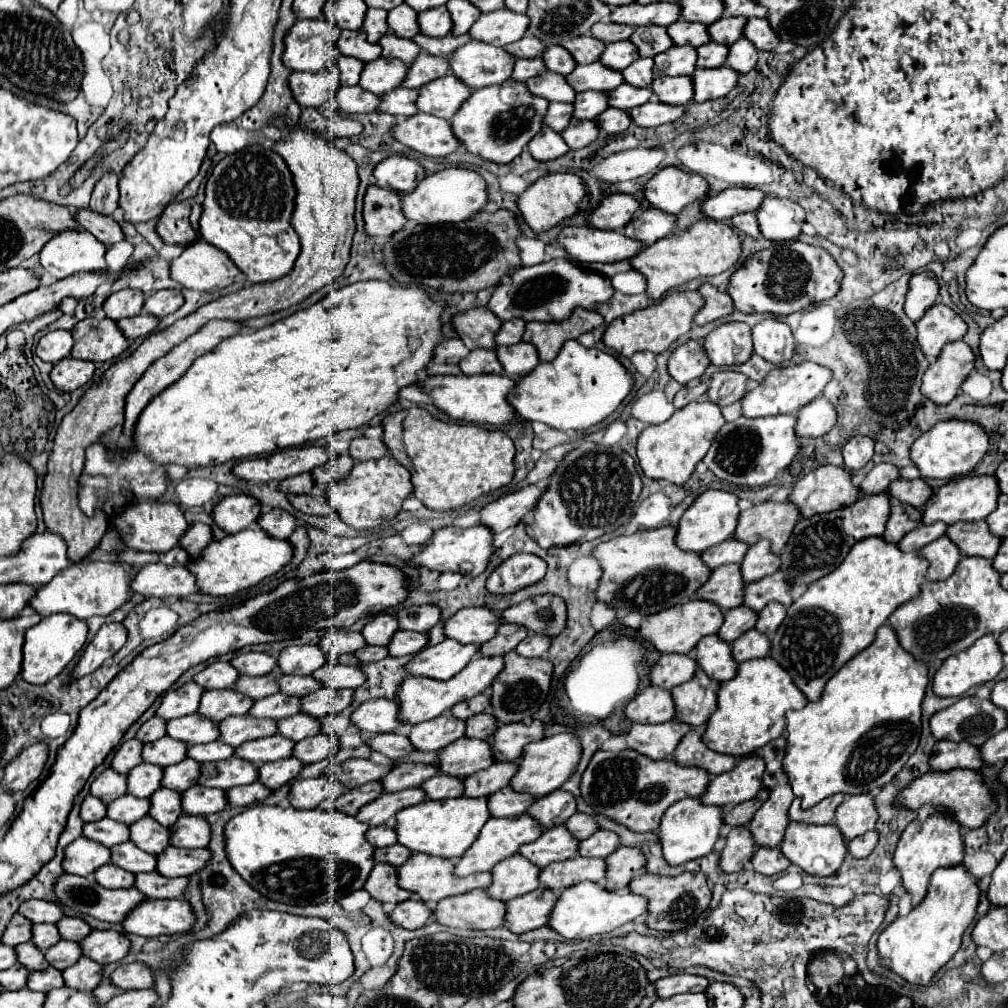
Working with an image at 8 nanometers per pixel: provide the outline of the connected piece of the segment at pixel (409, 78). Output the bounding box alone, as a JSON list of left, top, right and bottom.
[402,51,448,89]

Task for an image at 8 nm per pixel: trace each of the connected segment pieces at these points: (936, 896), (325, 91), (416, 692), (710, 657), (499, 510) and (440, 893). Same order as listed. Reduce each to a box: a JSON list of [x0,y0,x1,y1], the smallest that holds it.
[[876,867,980,985],[288,69,340,109],[396,657,502,725],[694,635,738,683],[480,485,546,533],[398,853,490,905]]

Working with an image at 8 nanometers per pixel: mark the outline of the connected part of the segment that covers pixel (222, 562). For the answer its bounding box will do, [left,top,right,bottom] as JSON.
[190,525,294,595]

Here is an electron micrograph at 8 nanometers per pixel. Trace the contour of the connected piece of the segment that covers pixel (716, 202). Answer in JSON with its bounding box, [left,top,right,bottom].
[700,187,764,221]

